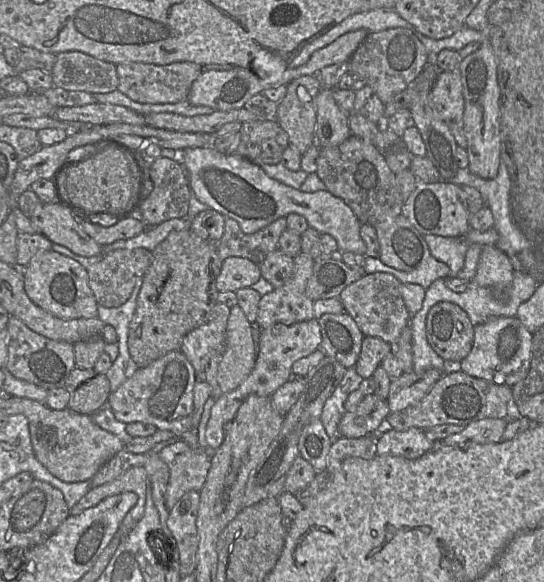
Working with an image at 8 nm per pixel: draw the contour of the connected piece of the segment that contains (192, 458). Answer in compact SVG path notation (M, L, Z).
M182 439L165 446L159 452L160 459L169 468L165 505L171 510L189 491L199 492L211 466L211 450L191 448Z

